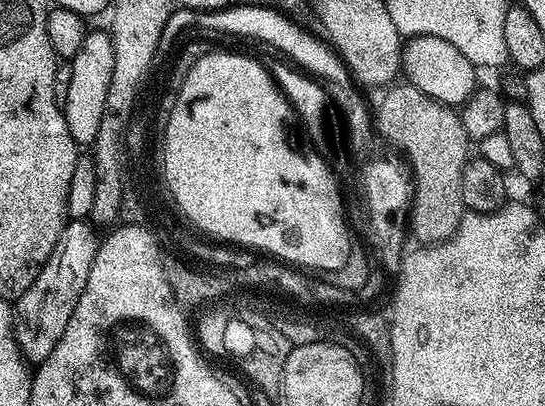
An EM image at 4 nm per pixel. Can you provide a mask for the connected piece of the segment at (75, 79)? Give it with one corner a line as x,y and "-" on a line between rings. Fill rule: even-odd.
86,32
79,55
69,62
69,82
63,85
63,112
71,139
78,146
89,147
99,135
99,123
103,123
103,111
108,107
107,87
111,87
111,71
115,71
115,47
108,32

